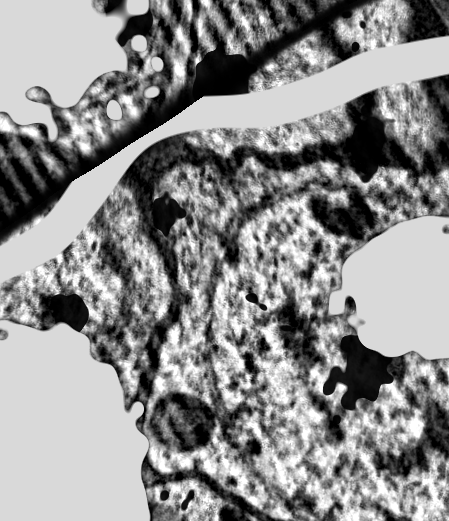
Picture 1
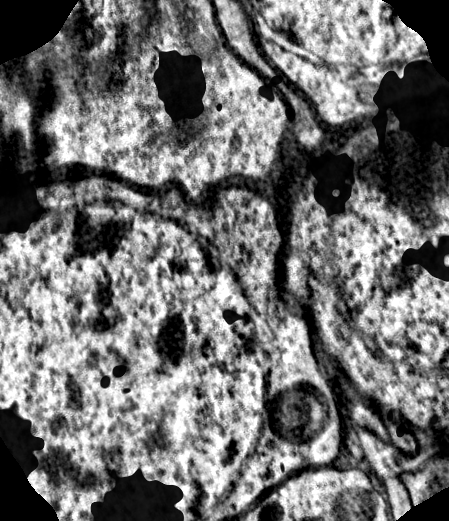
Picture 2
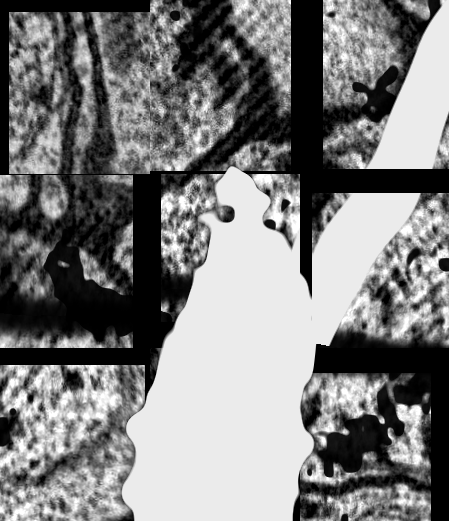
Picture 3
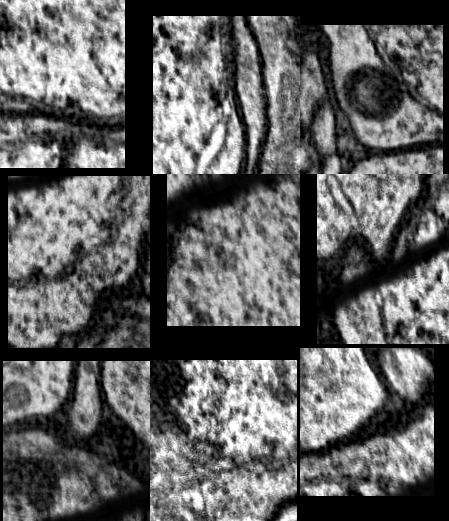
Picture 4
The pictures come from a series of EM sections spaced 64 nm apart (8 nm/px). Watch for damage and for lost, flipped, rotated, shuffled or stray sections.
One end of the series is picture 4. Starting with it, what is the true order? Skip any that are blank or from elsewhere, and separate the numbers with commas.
4, 2, 1, 3

